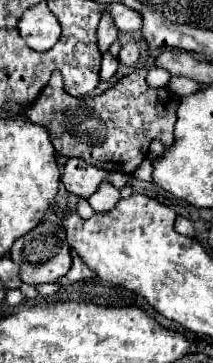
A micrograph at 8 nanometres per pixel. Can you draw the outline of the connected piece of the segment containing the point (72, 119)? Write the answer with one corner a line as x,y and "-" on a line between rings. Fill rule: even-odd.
136,68
100,96
74,98
64,92
60,72
52,72
38,102
32,104
32,108
26,108
28,118
32,124
40,124
50,132
58,154
66,158
82,158
96,168
132,174
148,156
154,138
166,148
174,144
174,114
180,104
180,96
172,94
168,88
148,86
146,74
148,68

